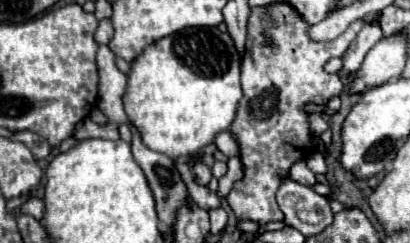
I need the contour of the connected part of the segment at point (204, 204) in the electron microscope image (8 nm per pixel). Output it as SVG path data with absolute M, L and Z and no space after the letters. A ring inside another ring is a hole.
M178 159L178 161L176 161L176 169L180 171L180 177L184 179L184 183L186 183L186 187L188 187L188 193L190 193L190 197L194 199L194 203L196 203L198 207L202 207L202 209L206 209L206 211L220 207L220 203L222 203L220 197L218 197L216 193L208 191L208 187L198 185L198 183L194 181L186 159Z

